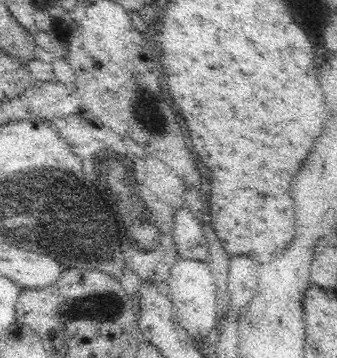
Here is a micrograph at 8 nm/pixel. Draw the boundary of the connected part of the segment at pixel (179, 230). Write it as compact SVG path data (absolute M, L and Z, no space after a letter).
M191 200L186 206L174 210L173 226L170 228L170 233L180 257L208 264L211 261L208 243L202 224L196 220L196 216L202 216L202 214L194 212L196 206L192 202L194 201Z

